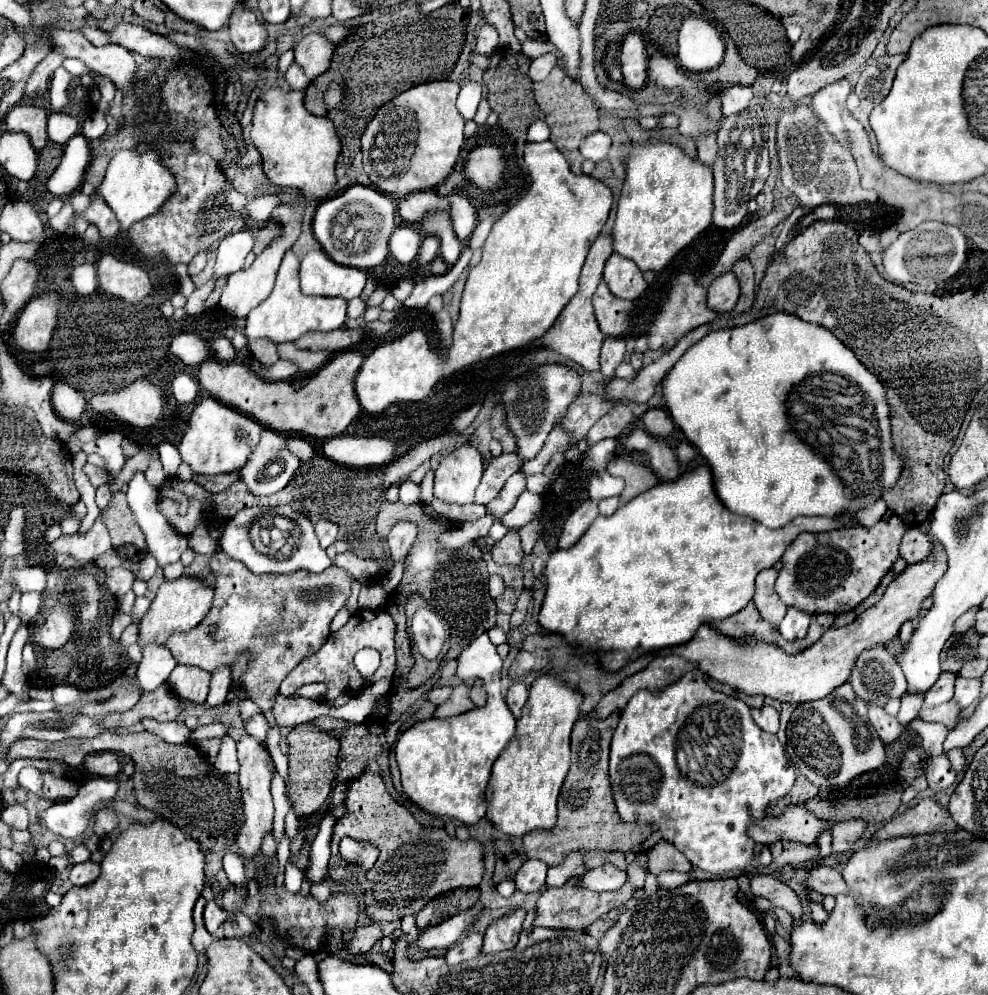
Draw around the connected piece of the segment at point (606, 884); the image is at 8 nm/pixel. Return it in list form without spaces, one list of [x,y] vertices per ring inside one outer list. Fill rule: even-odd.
[[[604,864],[594,870],[588,870],[580,878],[578,886],[594,890],[594,892],[604,892],[604,890],[620,890],[624,882],[626,882],[626,872],[614,868],[612,864]]]

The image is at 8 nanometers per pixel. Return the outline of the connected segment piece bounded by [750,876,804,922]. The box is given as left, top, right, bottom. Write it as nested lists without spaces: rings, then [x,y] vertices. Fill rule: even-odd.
[[[754,876],[750,880],[750,888],[752,888],[754,896],[766,898],[774,906],[780,906],[780,908],[788,910],[796,922],[802,920],[804,910],[802,910],[800,898],[796,896],[796,892],[790,886],[786,886],[778,878],[774,878],[774,876]]]

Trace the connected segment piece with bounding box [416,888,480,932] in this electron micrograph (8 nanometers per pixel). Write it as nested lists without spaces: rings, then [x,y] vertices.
[[[470,888],[470,890],[452,890],[446,892],[444,896],[438,896],[434,900],[430,900],[418,914],[416,914],[416,928],[422,932],[430,926],[440,924],[444,918],[450,918],[458,912],[468,910],[470,906],[474,906],[480,898],[480,890],[478,888]]]

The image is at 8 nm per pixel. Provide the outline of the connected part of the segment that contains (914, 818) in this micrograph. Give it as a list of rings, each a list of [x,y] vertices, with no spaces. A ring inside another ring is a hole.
[[[920,800],[916,806],[908,808],[904,814],[884,824],[870,840],[880,842],[898,836],[918,836],[934,832],[956,832],[956,830],[958,826],[950,818],[948,810],[940,808],[934,800]]]

